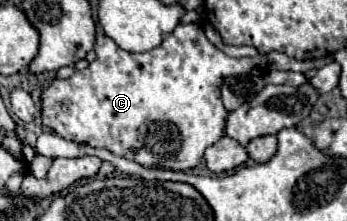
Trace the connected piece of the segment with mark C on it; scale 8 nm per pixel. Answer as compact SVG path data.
M178 24L160 46L140 54L122 50L108 36L98 36L94 50L96 60L88 64L88 68L74 72L66 80L54 80L50 86L42 88L42 122L64 140L88 144L92 148L106 148L114 156L134 160L146 168L190 170L198 166L204 158L204 150L224 136L228 110L220 98L222 80L226 76L246 74L252 68L268 68L266 54L246 58L226 56L210 44L200 24Z

